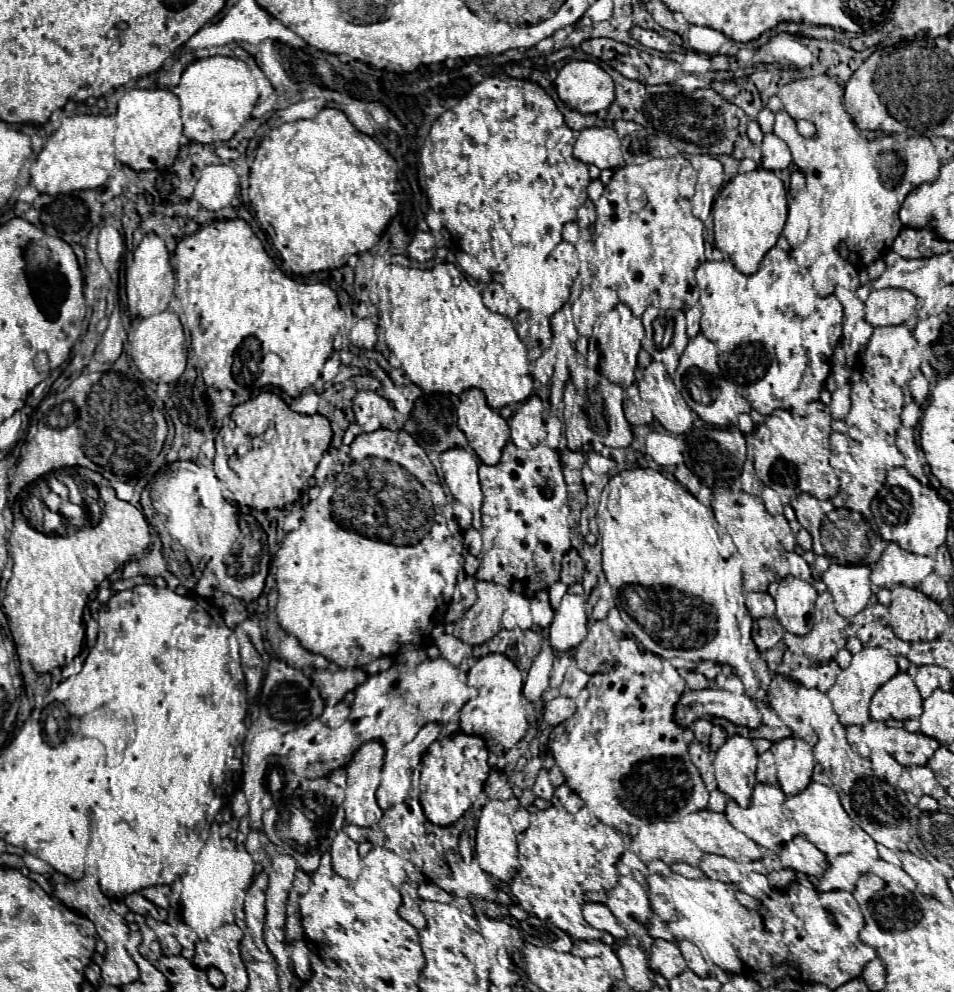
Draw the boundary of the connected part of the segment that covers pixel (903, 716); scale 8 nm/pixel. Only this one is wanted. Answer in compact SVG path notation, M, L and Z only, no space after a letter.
M897 672L871 698L869 714L873 720L911 720L921 716L921 696L905 672Z

